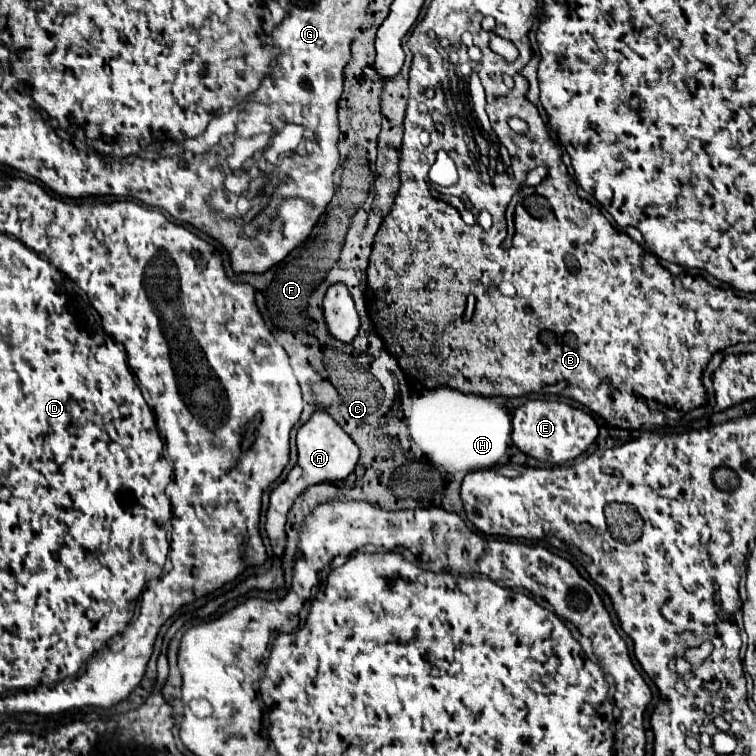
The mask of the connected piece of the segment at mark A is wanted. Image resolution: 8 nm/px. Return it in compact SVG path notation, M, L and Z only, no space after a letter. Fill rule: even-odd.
M317 410L311 416L311 420L299 428L299 432L297 432L297 450L299 450L297 468L293 468L287 474L287 478L283 480L283 484L279 484L271 492L271 502L269 502L269 510L267 510L267 522L265 522L267 536L273 544L273 552L279 560L283 558L283 552L285 552L285 546L287 546L285 522L287 522L287 514L289 514L295 498L299 494L303 494L313 484L343 480L347 474L353 472L353 468L359 460L357 444L343 432L343 428L325 410Z

